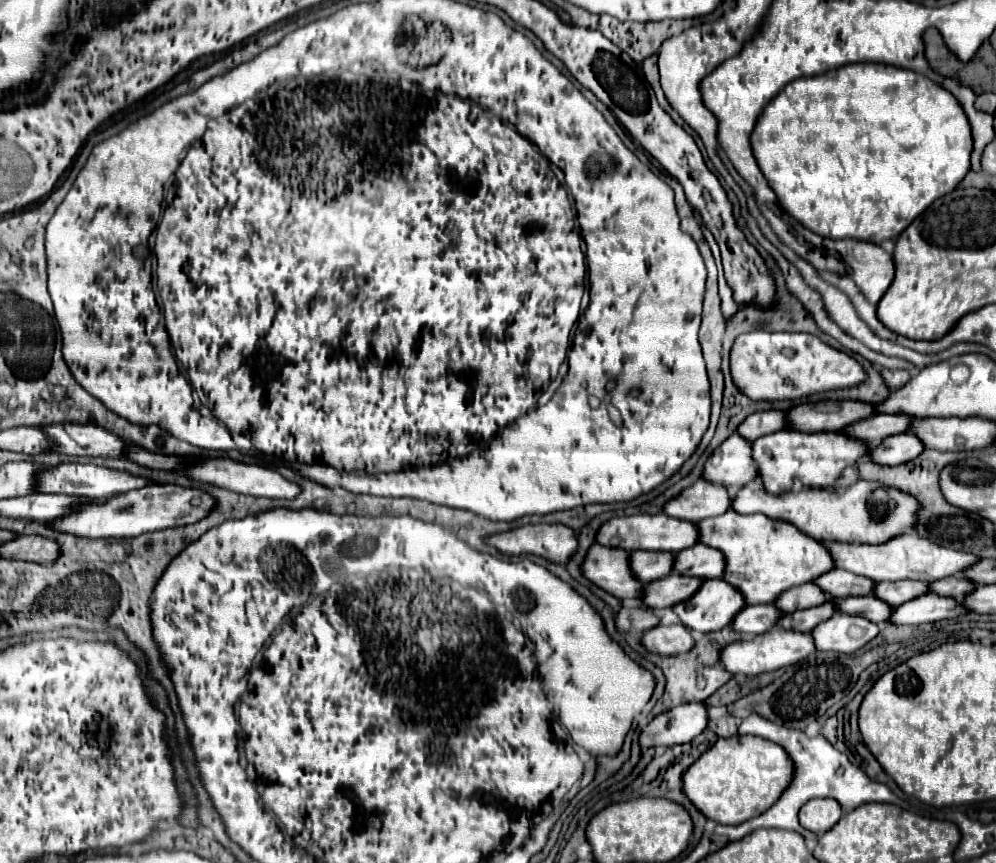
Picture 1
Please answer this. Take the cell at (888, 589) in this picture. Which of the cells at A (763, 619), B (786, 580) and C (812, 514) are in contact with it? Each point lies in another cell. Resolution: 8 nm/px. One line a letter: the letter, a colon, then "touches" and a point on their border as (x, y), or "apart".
A: apart
B: apart
C: apart

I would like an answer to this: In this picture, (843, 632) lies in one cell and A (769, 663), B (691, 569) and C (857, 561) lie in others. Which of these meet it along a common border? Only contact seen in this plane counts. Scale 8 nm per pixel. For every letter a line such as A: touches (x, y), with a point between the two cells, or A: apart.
A: touches (813, 641)
B: apart
C: apart

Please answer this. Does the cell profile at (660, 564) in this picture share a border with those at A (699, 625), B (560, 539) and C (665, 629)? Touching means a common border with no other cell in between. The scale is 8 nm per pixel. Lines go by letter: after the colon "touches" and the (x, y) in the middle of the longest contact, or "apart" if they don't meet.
A: apart
B: apart
C: apart

